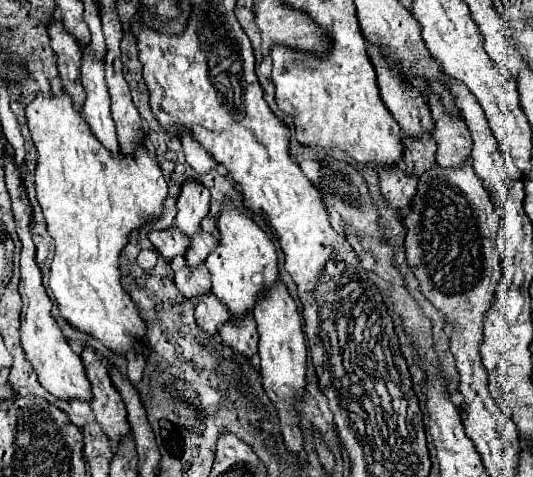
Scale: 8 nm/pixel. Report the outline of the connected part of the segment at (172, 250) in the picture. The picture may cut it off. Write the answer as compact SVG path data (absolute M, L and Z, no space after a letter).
M168 229L168 231L152 231L150 241L156 247L156 251L162 255L164 261L172 261L174 257L184 257L186 251L190 249L190 239L182 235L178 229Z

